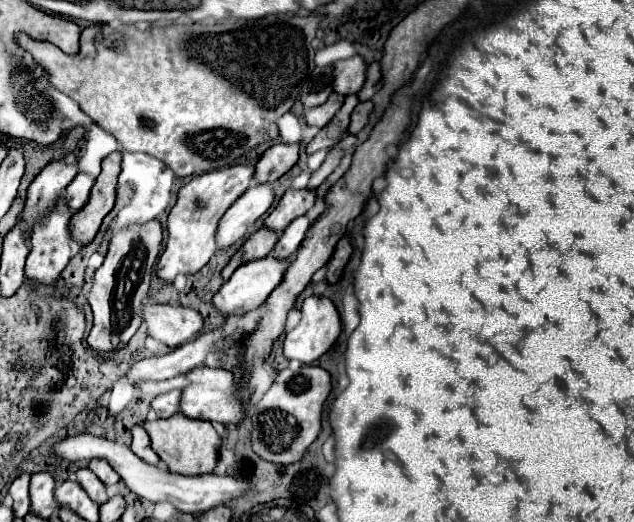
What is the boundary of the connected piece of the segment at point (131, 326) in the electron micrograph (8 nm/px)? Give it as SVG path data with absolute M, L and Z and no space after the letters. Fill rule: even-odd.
M157 219L145 225L131 225L113 235L103 265L95 271L89 305L93 309L93 329L87 343L97 353L109 353L125 347L141 327L141 301L149 295L153 265L161 249L161 223Z

